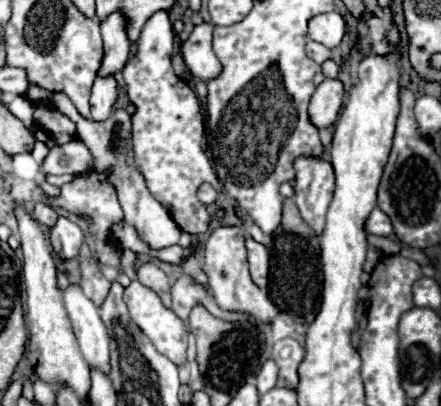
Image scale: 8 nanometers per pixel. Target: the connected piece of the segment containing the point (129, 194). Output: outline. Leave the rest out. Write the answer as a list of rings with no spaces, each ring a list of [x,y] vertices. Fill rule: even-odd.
[[[55,92],[53,94],[53,104],[65,114],[69,116],[75,124],[77,124],[77,138],[89,148],[89,152],[93,154],[95,160],[95,168],[111,168],[111,182],[115,184],[117,192],[119,192],[119,202],[123,206],[125,212],[125,222],[129,226],[133,226],[141,240],[153,248],[153,250],[161,250],[167,246],[173,246],[179,242],[179,226],[177,222],[169,216],[167,208],[163,208],[147,190],[143,176],[137,172],[137,166],[133,162],[133,146],[131,146],[131,116],[127,114],[127,110],[113,110],[111,116],[103,122],[97,120],[89,120],[83,118],[79,114],[79,110],[73,106],[73,102],[67,98],[67,94],[63,92]]]

